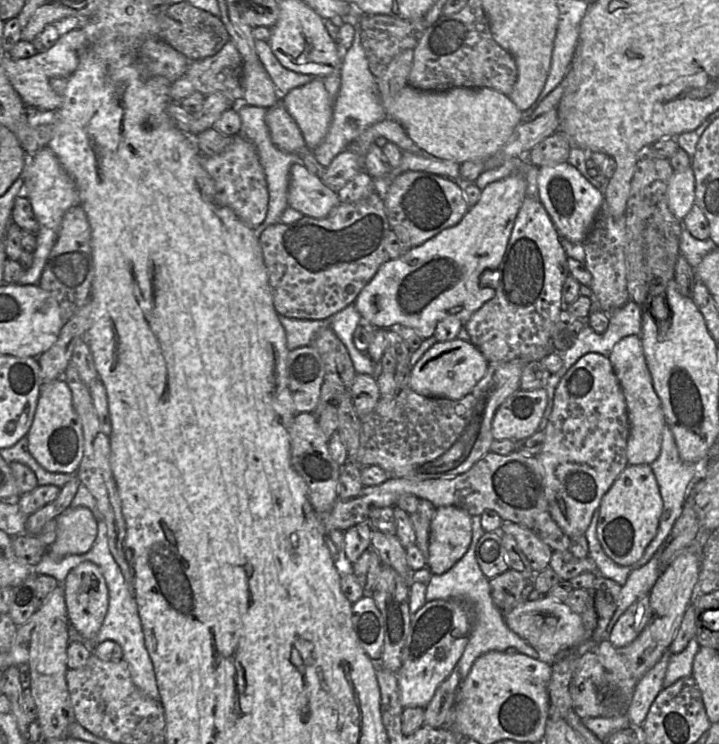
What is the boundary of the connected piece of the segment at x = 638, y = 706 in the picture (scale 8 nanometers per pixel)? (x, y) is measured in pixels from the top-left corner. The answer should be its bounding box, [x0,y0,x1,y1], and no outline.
[627,650,673,726]

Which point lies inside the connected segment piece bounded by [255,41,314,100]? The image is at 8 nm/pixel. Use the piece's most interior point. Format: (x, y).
(285, 80)

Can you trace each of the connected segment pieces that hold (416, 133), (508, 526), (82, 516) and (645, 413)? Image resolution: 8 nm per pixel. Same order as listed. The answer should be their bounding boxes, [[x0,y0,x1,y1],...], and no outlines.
[[382,85,523,164],[501,520,553,572],[48,507,97,558],[608,335,665,465]]

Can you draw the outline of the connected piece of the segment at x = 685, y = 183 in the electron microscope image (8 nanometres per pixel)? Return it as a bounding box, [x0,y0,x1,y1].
[668,166,696,222]

